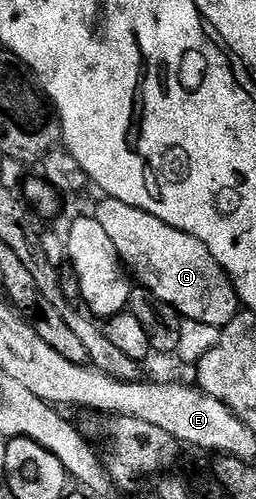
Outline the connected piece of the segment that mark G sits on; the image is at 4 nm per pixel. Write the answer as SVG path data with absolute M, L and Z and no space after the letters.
M103 197L102 203L95 210L92 210L92 217L104 228L104 233L112 240L116 246L116 252L122 258L122 264L132 275L133 281L139 287L152 296L164 300L183 319L198 322L200 325L210 325L224 327L240 312L238 294L234 290L234 285L230 283L230 277L218 261L210 255L208 248L196 236L188 236L168 224L164 220L156 220L148 212L140 208L132 208L115 198Z

